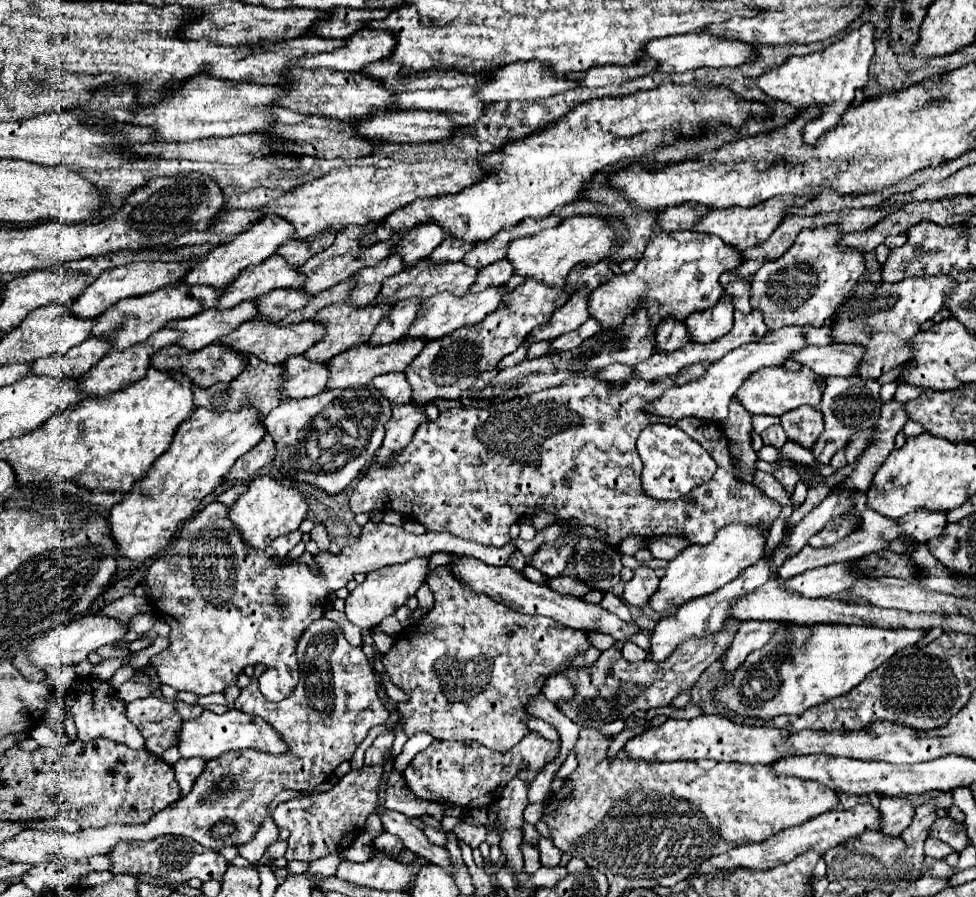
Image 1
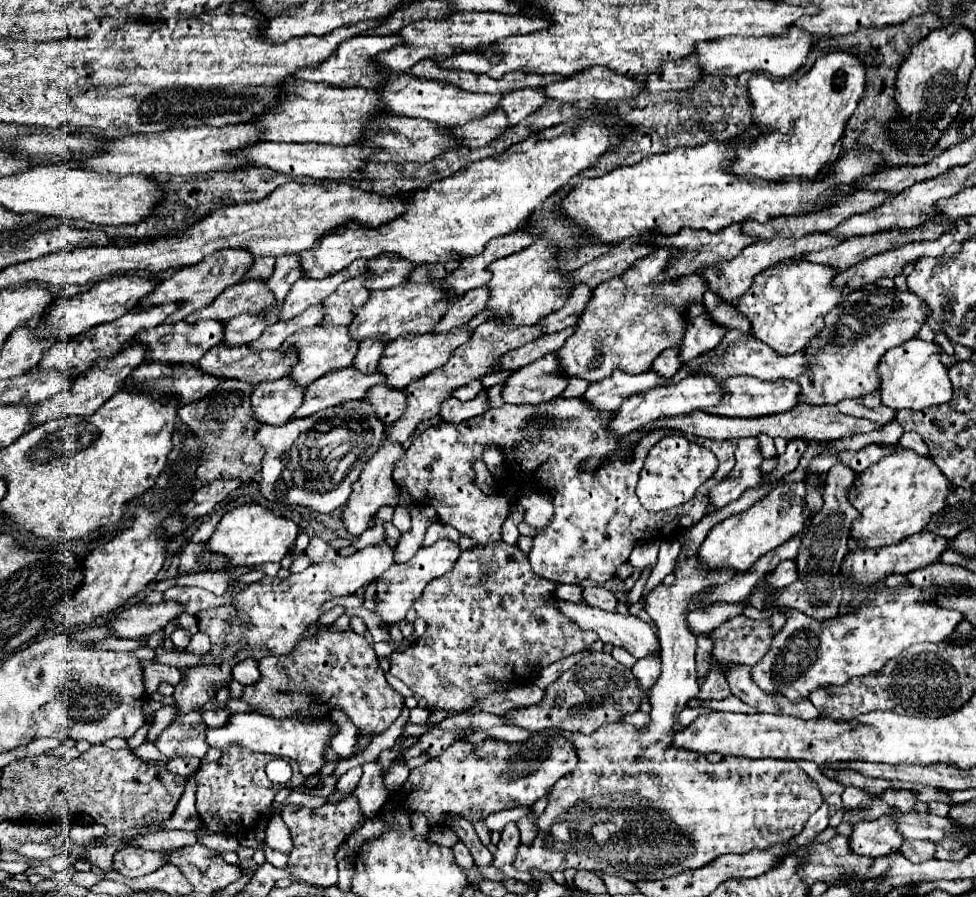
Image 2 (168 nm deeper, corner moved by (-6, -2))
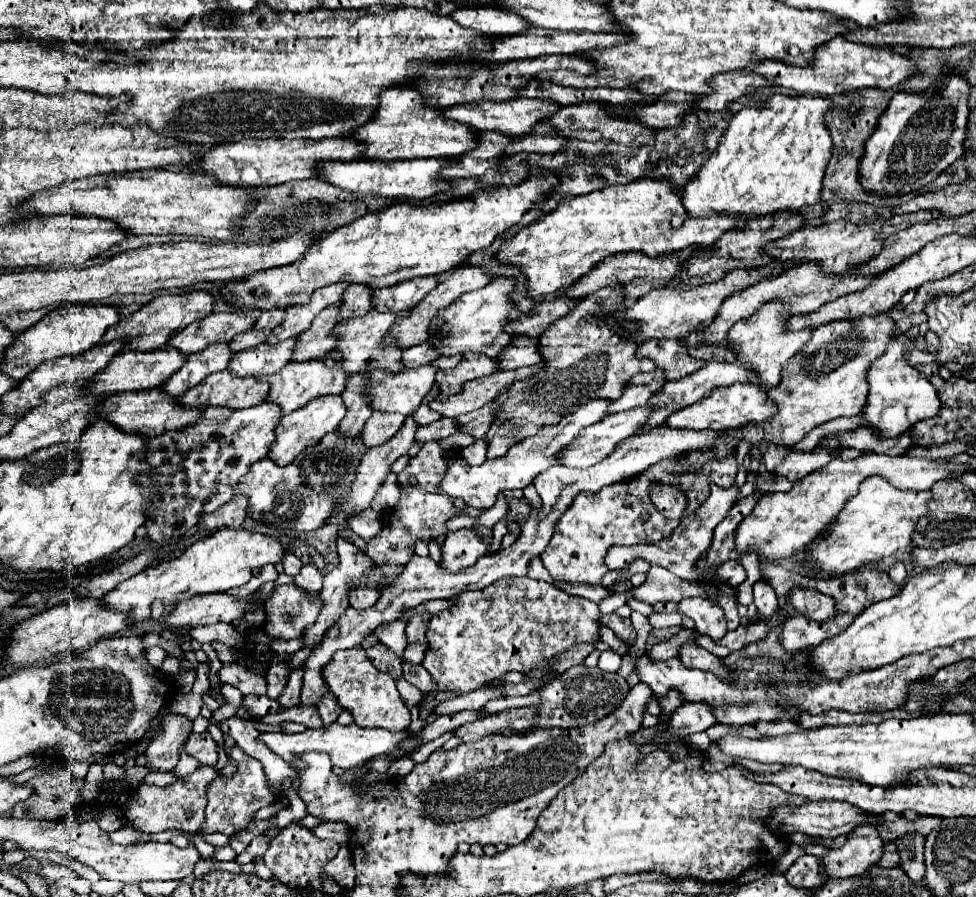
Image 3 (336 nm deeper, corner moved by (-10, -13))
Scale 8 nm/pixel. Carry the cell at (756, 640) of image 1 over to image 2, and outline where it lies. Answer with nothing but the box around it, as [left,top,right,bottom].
[699,668,731,700]

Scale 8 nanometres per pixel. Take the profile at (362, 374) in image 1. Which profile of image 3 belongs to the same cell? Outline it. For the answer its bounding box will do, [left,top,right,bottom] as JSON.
[267,397,347,465]

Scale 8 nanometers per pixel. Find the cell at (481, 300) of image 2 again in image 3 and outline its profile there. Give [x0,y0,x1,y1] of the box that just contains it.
[403,341,437,369]

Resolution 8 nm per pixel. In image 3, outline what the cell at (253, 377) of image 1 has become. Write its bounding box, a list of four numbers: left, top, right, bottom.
[201,497,247,533]

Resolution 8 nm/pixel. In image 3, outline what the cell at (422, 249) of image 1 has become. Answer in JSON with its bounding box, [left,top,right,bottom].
[339,285,371,321]

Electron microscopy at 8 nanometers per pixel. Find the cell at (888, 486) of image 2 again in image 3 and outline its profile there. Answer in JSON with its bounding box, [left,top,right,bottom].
[803,477,929,575]

